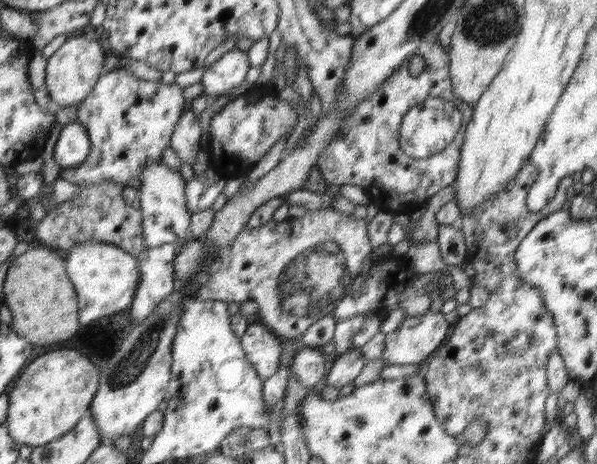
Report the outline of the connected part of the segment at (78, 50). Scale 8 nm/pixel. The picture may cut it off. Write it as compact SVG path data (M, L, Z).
M93 32L69 38L51 57L48 57L44 88L48 91L53 106L69 107L83 101L91 93L99 76L106 71L105 57L106 50L97 42L97 36Z

